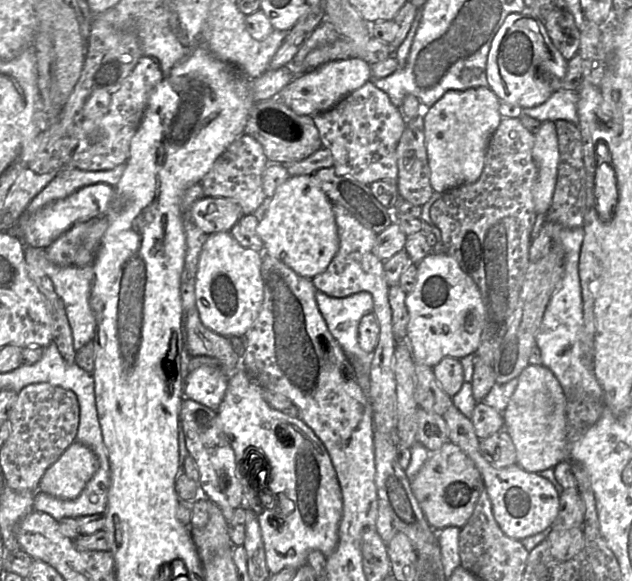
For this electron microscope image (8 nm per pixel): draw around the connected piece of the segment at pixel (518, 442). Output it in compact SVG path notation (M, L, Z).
M528 365L518 376L514 393L502 413L517 456L517 465L539 473L568 459L567 398L554 374L544 365Z

